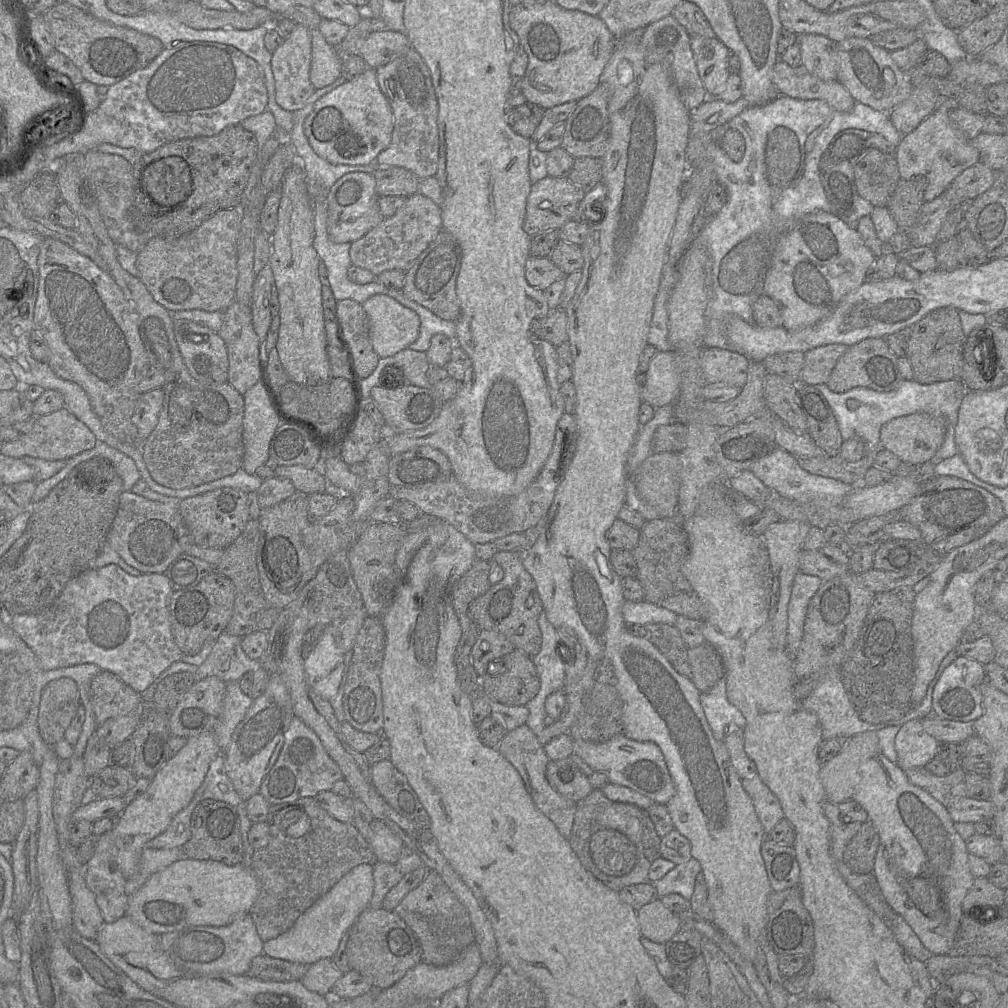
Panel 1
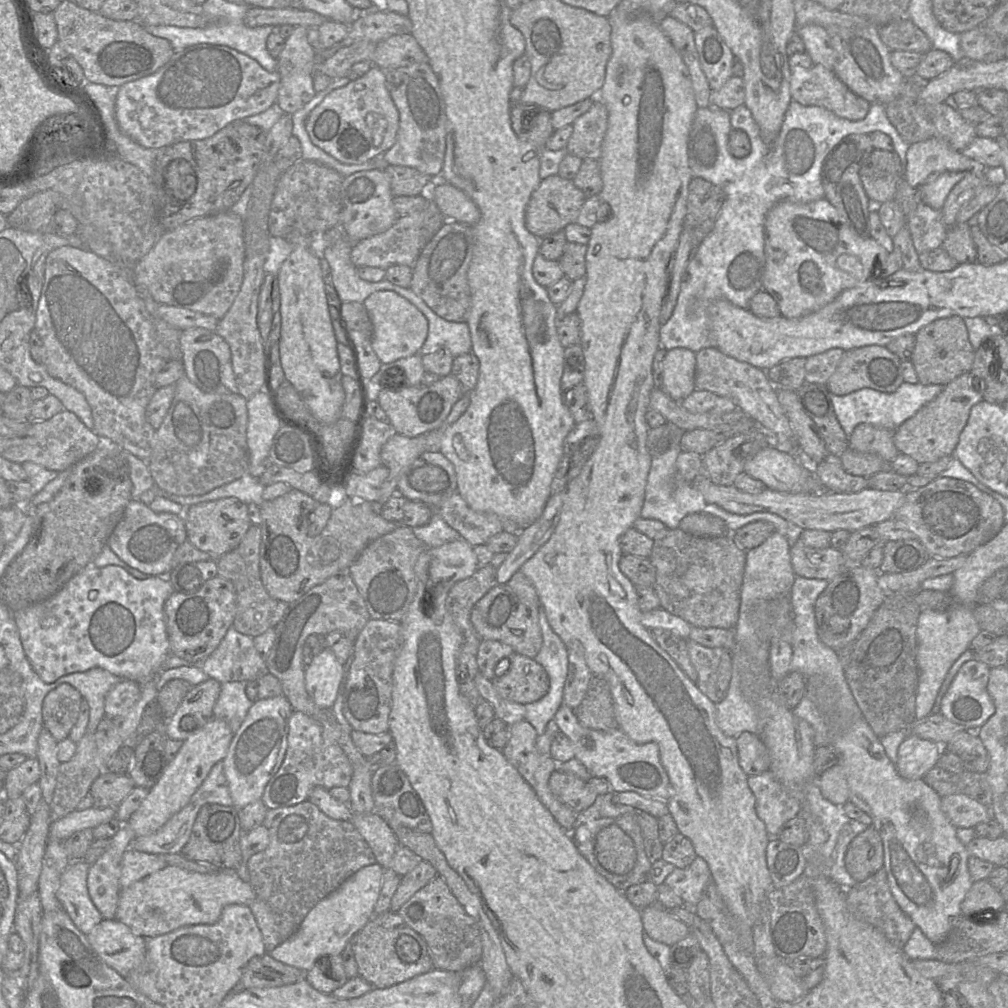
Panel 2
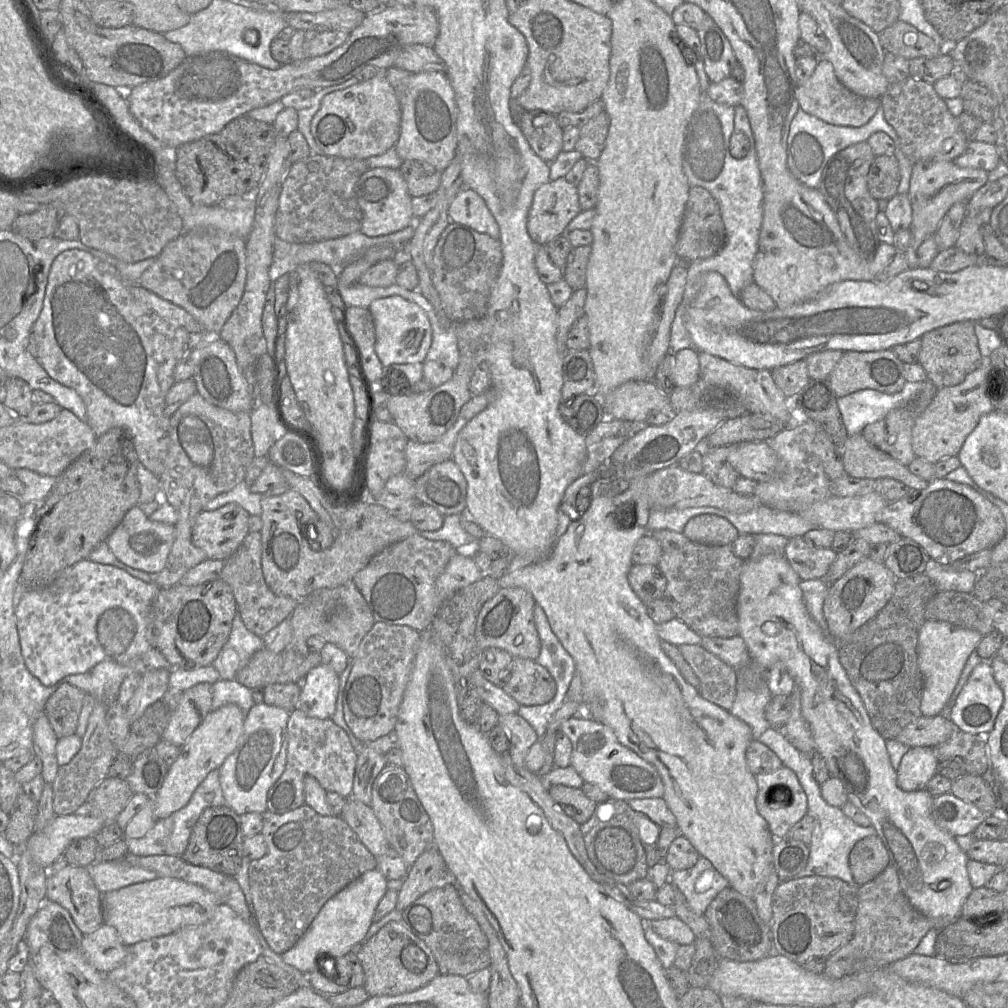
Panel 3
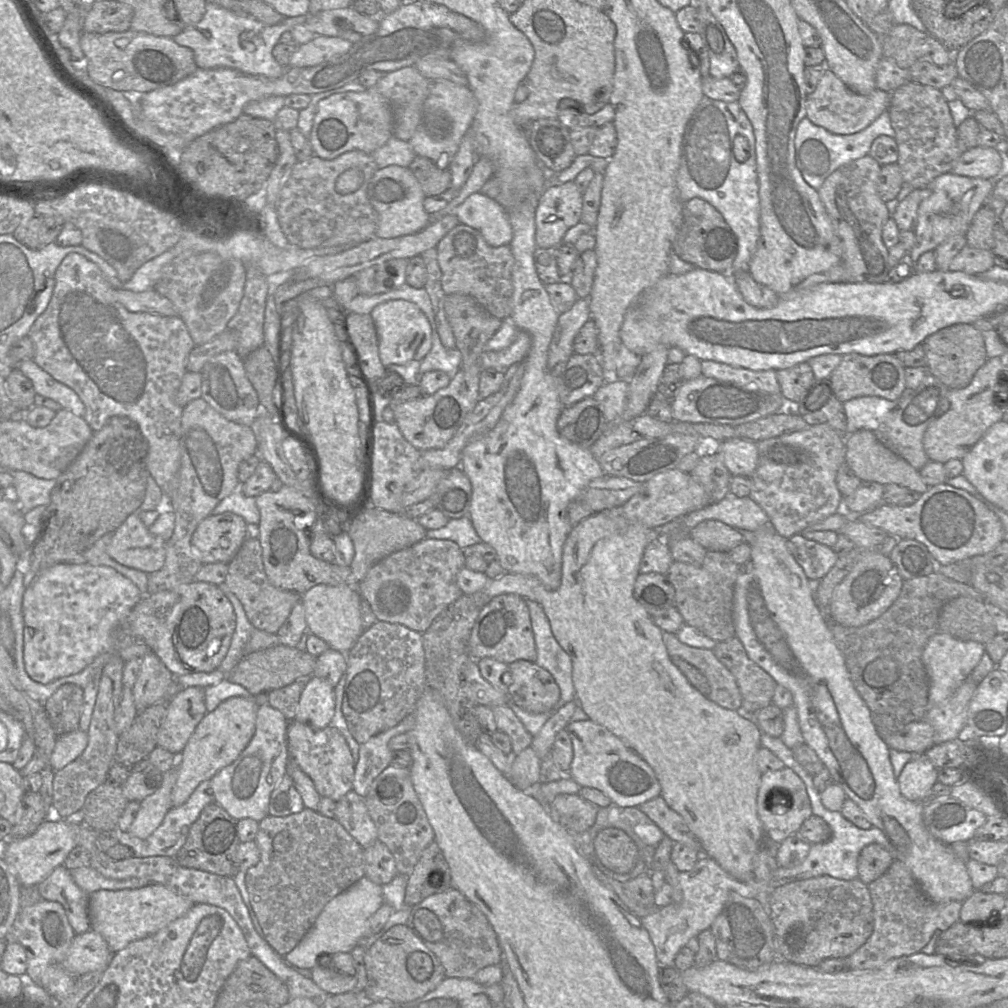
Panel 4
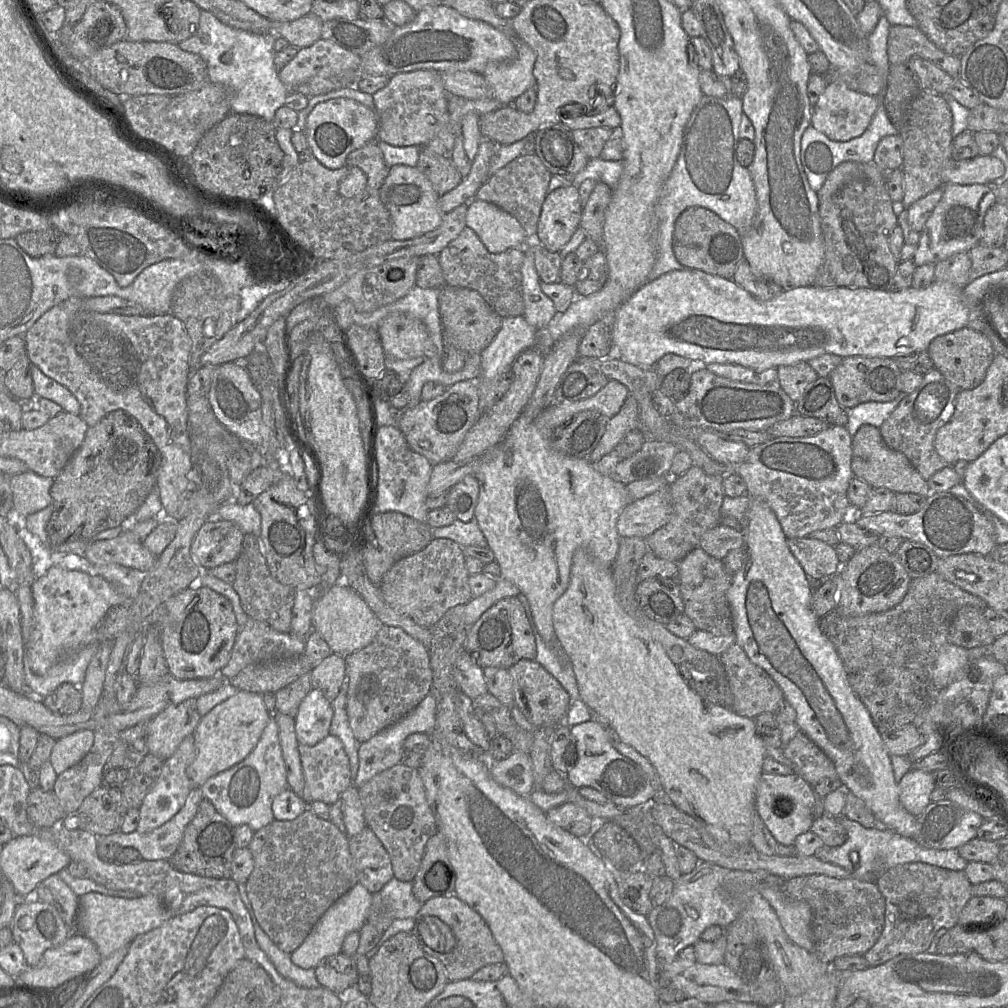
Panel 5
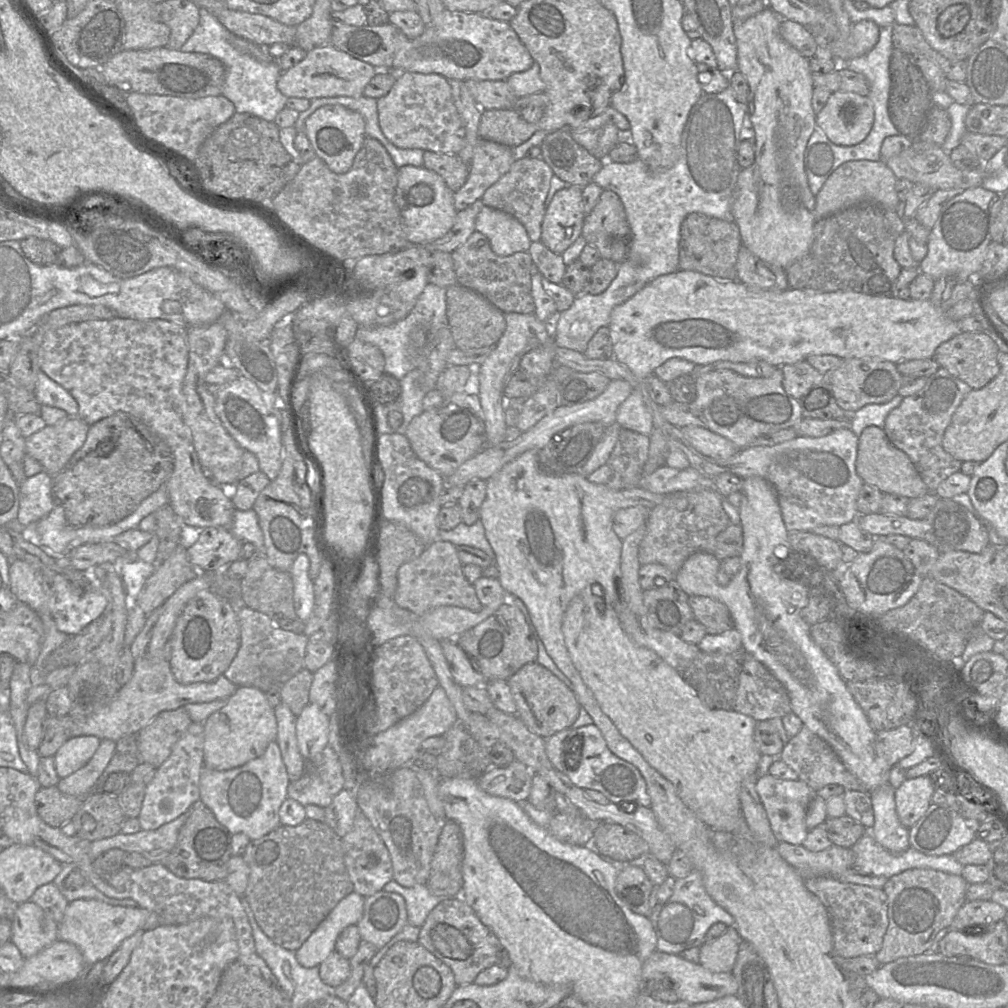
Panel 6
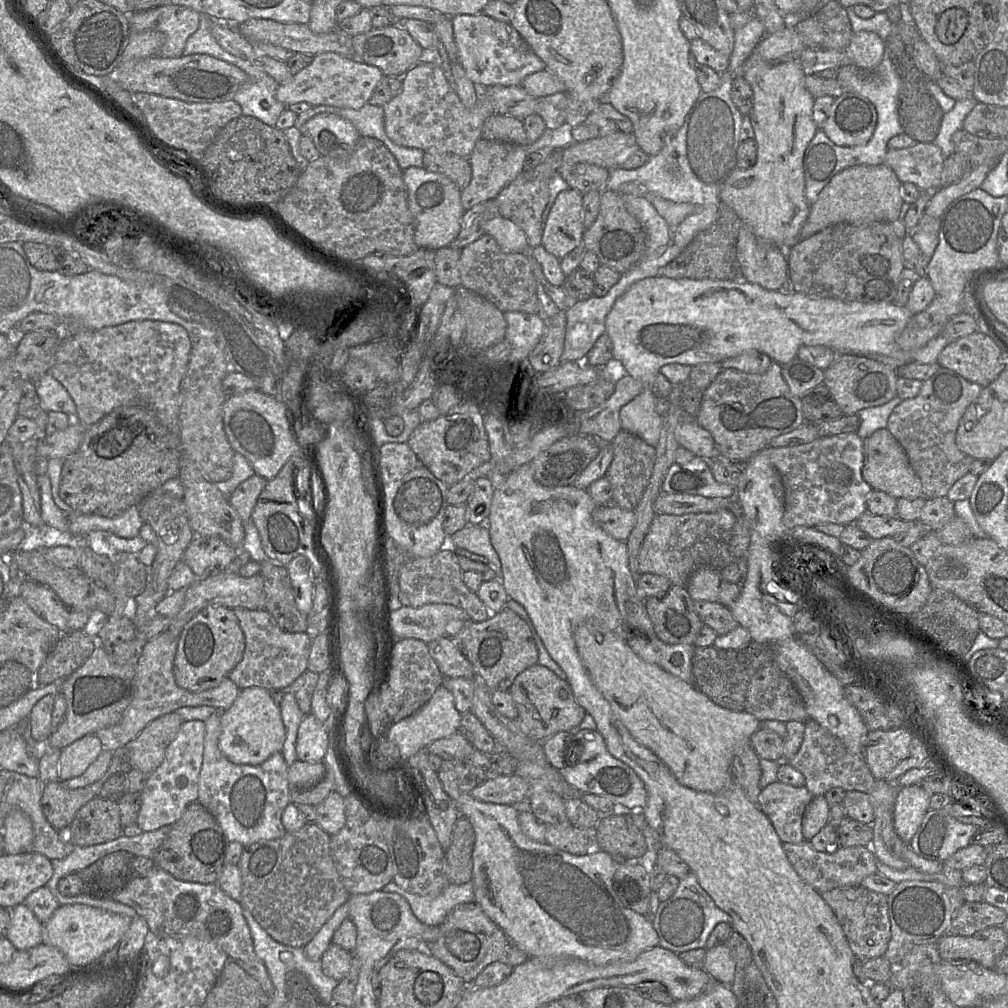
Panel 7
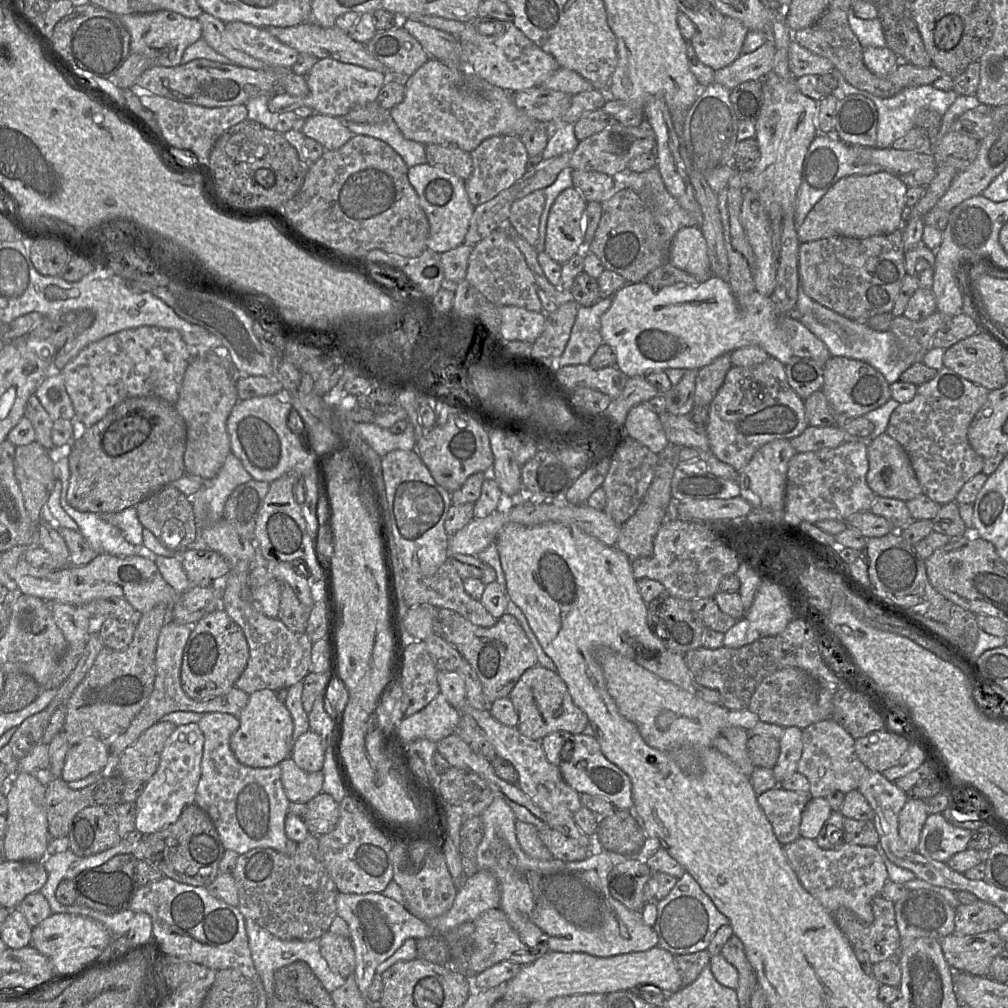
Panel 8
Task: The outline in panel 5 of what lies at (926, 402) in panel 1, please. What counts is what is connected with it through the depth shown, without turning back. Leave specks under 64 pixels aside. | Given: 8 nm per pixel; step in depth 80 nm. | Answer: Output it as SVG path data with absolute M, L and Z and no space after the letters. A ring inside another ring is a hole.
M905 394L889 402L869 401L847 409L848 423L846 428L853 436L865 424L880 427L890 413L898 406Z

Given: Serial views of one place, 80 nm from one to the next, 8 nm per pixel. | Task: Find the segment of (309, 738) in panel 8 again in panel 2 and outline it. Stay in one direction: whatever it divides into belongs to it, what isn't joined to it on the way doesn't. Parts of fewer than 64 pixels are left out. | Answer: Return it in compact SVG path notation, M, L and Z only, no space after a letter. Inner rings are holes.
M329 648L314 656L305 670L305 687L314 703L332 709L343 678L343 665Z

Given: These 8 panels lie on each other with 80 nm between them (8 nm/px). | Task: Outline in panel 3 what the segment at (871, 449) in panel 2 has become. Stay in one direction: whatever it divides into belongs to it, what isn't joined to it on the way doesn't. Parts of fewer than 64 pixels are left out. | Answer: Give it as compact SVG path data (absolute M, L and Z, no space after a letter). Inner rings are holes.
M935 385L926 386L905 405L891 410L883 419L866 425L863 428L861 434L871 445L889 454L892 458L894 458L902 465L908 466L916 457L912 448L913 426L917 418L929 406L937 391L938 388Z

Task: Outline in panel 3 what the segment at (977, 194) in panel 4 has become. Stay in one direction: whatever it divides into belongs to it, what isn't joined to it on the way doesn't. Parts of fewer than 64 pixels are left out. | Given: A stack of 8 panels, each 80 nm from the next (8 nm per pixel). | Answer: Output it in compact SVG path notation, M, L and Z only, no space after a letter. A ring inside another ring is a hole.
M954 161L915 163L912 165L908 196L912 203L912 240L904 250L909 268L918 267L917 249L928 237L933 236L947 211L957 202L968 201L988 182L988 172L977 168L962 168Z

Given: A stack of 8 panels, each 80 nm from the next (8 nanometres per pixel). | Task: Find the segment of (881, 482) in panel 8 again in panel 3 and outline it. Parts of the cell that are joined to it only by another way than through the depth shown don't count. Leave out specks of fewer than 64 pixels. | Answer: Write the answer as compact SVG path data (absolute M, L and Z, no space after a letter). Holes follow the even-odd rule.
M861 433L846 439L840 449L840 457L846 473L855 478L893 478L914 490L922 490L929 483L871 445Z

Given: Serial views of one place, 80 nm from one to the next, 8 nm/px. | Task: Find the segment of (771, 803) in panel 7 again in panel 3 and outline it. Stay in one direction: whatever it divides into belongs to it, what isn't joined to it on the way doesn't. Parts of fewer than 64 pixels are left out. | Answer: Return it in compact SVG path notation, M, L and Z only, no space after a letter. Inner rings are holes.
M782 766L775 771L755 775L758 786L756 808L766 820L775 840L787 837L791 827L807 814L807 797L793 770Z

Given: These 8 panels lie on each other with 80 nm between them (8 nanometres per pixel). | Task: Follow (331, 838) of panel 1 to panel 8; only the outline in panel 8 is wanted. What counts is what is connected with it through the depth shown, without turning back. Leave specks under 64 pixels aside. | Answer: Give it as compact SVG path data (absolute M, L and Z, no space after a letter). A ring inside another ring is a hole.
M311 833L297 845L293 855L278 852L272 848L254 848L238 856L232 873L238 890L238 909L244 918L251 919L260 927L283 940L319 939L328 931L337 916L337 886L327 871L319 850L318 837Z

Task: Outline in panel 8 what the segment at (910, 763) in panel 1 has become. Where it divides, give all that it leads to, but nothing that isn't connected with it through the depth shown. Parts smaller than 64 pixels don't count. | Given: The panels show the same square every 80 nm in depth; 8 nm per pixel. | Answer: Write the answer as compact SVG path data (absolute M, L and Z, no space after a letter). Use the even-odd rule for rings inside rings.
M909 796L899 813L899 836L911 851L917 851L920 834L928 817L926 801Z

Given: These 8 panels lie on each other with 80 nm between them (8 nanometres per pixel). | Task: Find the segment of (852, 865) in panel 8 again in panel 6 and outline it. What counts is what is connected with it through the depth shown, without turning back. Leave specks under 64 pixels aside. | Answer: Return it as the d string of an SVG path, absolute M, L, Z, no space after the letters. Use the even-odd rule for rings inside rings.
M779 842L777 850L781 857L794 869L800 870L803 877L838 877L851 868L855 855L851 848L832 845L820 852L812 852L802 845Z

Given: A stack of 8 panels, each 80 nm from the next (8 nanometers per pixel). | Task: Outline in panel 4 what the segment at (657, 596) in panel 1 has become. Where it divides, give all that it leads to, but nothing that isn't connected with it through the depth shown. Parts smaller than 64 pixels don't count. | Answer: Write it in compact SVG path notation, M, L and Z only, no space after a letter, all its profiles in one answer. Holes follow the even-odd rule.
M707 550L700 566L680 561L673 561L667 576L675 588L675 607L682 615L685 623L699 629L709 638L720 642L735 637L733 596L734 585L740 566L734 563L727 552Z

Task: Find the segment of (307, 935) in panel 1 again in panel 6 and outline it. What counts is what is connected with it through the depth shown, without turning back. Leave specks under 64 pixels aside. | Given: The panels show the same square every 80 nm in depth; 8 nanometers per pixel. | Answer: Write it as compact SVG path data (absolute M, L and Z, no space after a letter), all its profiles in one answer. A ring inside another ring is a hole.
M355 891L344 897L295 951L298 963L305 968L319 967L335 951L340 933L359 922L363 915L364 900L365 897Z

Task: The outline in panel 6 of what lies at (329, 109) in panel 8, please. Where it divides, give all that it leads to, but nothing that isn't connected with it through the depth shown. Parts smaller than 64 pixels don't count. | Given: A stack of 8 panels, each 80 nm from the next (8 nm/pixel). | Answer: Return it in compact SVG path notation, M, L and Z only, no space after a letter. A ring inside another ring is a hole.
M326 43L307 51L305 58L298 64L279 75L277 87L287 98L316 98L347 96L358 98L364 96L363 91L378 69L356 59L351 55Z

